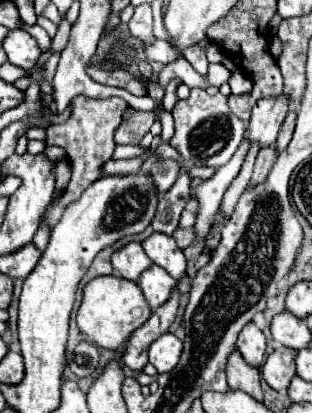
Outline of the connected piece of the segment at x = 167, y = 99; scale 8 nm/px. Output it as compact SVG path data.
M172 79L172 81L168 83L168 87L166 87L166 95L164 95L164 109L166 109L168 113L172 113L174 105L178 103L178 97L176 97L176 89L178 89L178 85L180 85L180 83L182 83L180 79Z

